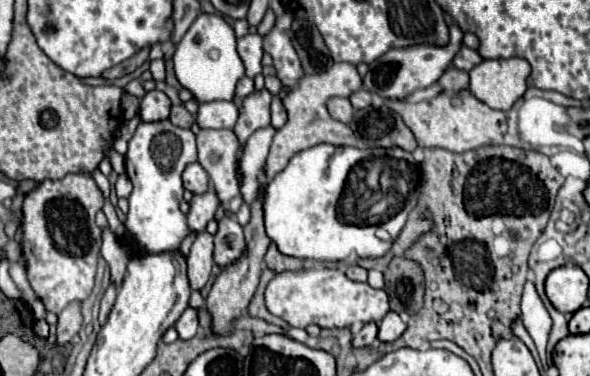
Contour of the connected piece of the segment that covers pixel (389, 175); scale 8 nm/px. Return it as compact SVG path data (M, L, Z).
M314 145L296 153L288 167L280 171L268 185L264 193L264 221L268 237L278 245L280 253L300 259L324 259L324 261L350 261L354 257L382 257L392 243L380 241L374 231L378 225L390 233L394 241L410 211L416 209L420 187L422 187L422 165L412 153L394 147L336 147L336 145Z

